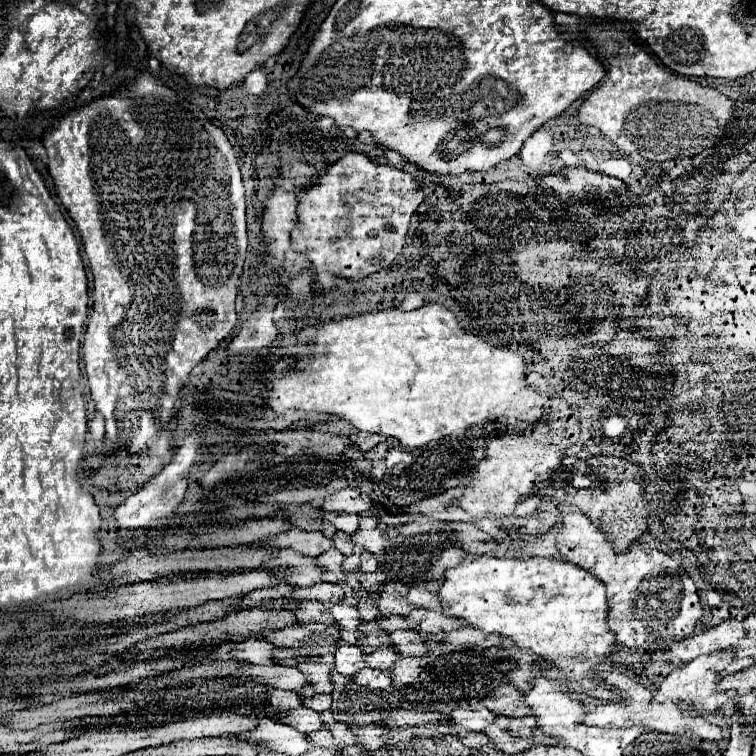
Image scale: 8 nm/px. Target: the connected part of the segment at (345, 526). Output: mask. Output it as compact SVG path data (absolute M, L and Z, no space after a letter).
M324 513L324 519L330 521L336 529L346 531L350 535L358 529L360 523L360 515L352 515L352 513Z

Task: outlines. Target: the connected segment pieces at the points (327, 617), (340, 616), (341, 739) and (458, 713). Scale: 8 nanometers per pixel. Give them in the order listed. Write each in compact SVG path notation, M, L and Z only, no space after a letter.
M302 601L302 607L296 609L298 623L330 623L334 621L330 611L320 601Z
M340 603L340 605L334 605L330 607L334 619L338 621L340 625L340 635L342 639L346 639L346 643L354 645L358 641L358 627L360 627L360 613L354 605L346 605L346 603Z
M332 723L328 729L332 731L338 749L342 749L342 747L346 747L346 745L354 745L354 743L358 741L358 735L356 735L350 727L346 727L344 723Z
M460 707L452 713L448 713L448 717L468 731L478 732L488 724L494 723L500 716L486 708L473 711L470 707Z

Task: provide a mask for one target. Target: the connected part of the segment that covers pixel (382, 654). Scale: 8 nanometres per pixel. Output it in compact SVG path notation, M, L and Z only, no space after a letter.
M390 645L390 647L378 647L374 653L368 655L366 663L368 667L374 667L374 669L390 669L402 655Z

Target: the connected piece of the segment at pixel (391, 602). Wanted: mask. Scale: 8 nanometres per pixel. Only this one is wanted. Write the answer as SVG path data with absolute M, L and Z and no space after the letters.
M392 583L390 587L384 589L382 599L378 601L378 609L382 615L408 615L410 611L416 609L416 605L406 601L406 589L402 589L402 585Z

